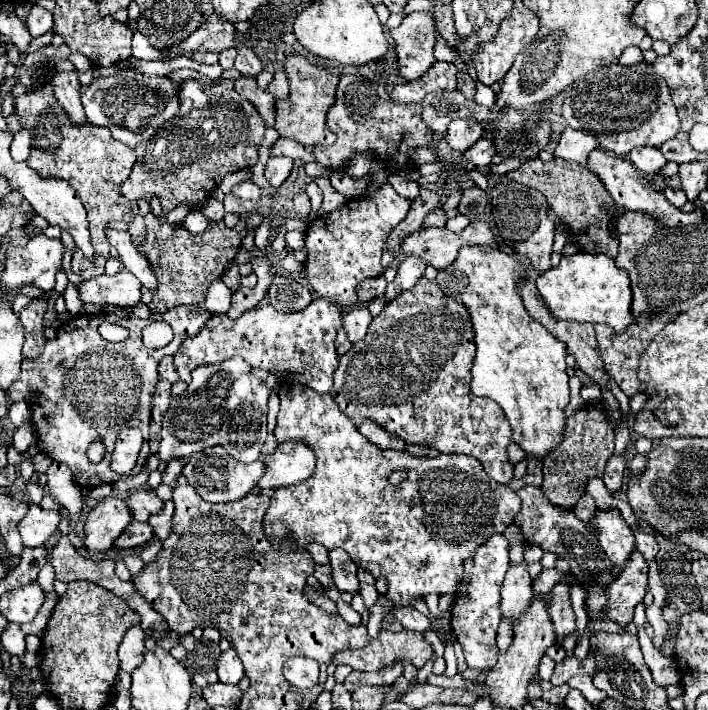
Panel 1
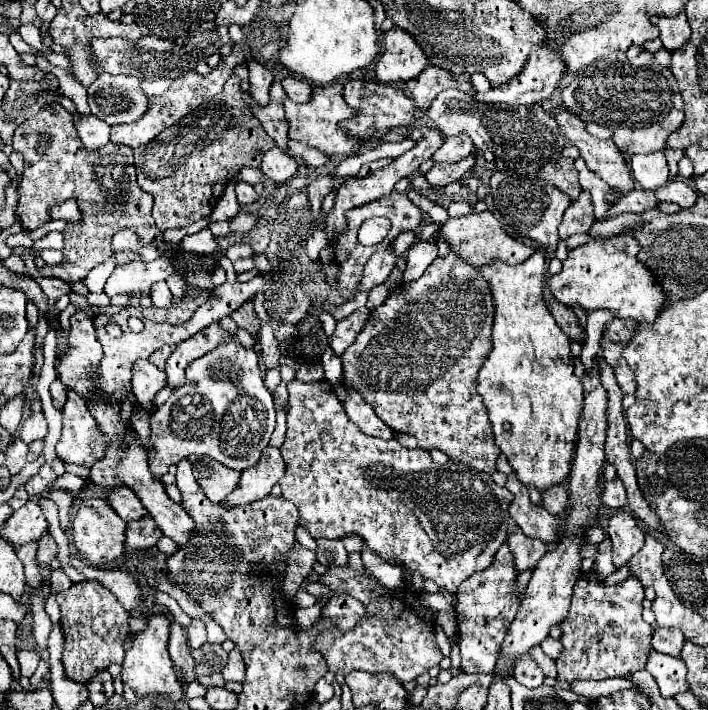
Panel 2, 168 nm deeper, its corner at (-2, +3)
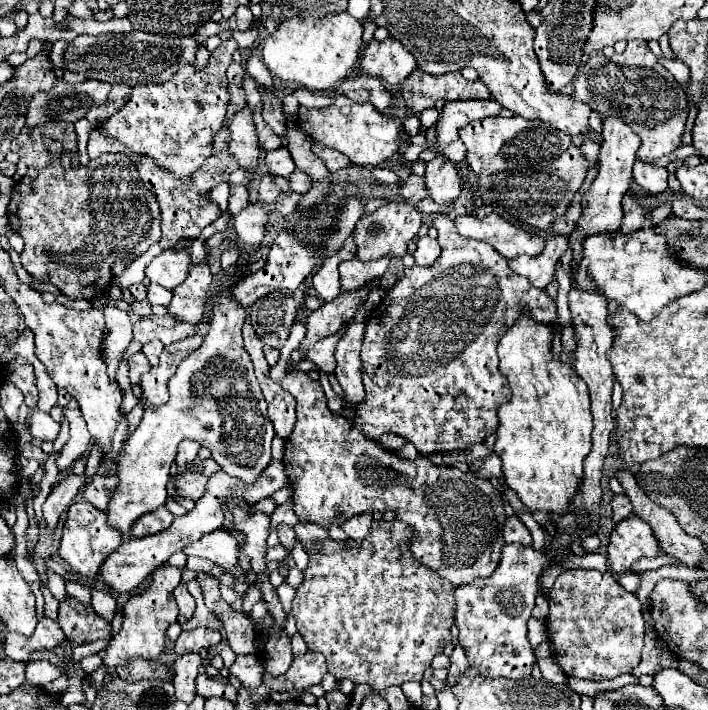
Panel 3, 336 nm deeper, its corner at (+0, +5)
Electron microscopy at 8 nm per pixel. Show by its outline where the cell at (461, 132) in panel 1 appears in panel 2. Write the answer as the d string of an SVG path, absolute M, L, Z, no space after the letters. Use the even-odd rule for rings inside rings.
M456 135L456 137L444 137L442 147L434 153L434 161L442 163L454 163L464 159L474 151L474 143L470 143L468 135Z

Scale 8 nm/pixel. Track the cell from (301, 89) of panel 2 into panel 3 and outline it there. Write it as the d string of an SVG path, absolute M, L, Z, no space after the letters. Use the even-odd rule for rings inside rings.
M308 89L294 91L294 97L302 107L328 107L332 103L332 97L326 93L312 93Z

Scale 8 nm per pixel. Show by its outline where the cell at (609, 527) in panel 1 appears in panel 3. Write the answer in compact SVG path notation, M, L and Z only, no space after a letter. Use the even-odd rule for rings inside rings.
M628 517L616 525L608 543L608 563L614 573L624 573L642 557L658 557L660 545L648 523Z

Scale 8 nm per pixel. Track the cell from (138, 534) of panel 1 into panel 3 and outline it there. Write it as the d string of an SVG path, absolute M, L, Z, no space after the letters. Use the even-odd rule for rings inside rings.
M162 505L162 507L158 507L156 511L142 515L142 517L132 525L130 535L132 535L132 537L154 535L154 533L160 533L160 531L168 529L172 521L174 521L174 515Z

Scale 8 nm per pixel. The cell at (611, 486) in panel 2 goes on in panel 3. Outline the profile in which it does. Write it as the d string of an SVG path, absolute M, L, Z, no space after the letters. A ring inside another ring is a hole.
M614 495L612 497L612 521L614 523L620 523L622 519L630 517L632 515L632 503L626 495Z

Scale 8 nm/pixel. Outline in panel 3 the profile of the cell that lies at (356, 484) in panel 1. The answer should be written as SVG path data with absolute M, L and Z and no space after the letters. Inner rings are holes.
M290 371L280 379L282 389L292 393L296 399L298 421L292 435L286 441L284 469L288 475L288 485L294 489L294 513L300 521L312 521L322 525L342 525L346 519L360 515L364 511L396 511L396 519L408 523L414 529L412 553L416 559L436 569L442 577L454 585L472 583L478 577L490 577L500 563L500 551L504 547L502 527L504 527L504 507L500 491L488 481L476 477L472 471L460 471L458 467L438 467L428 459L418 457L414 461L402 461L396 453L380 449L372 439L364 437L360 429L354 427L346 417L332 413L326 405L326 395L318 381L312 381L302 371Z

